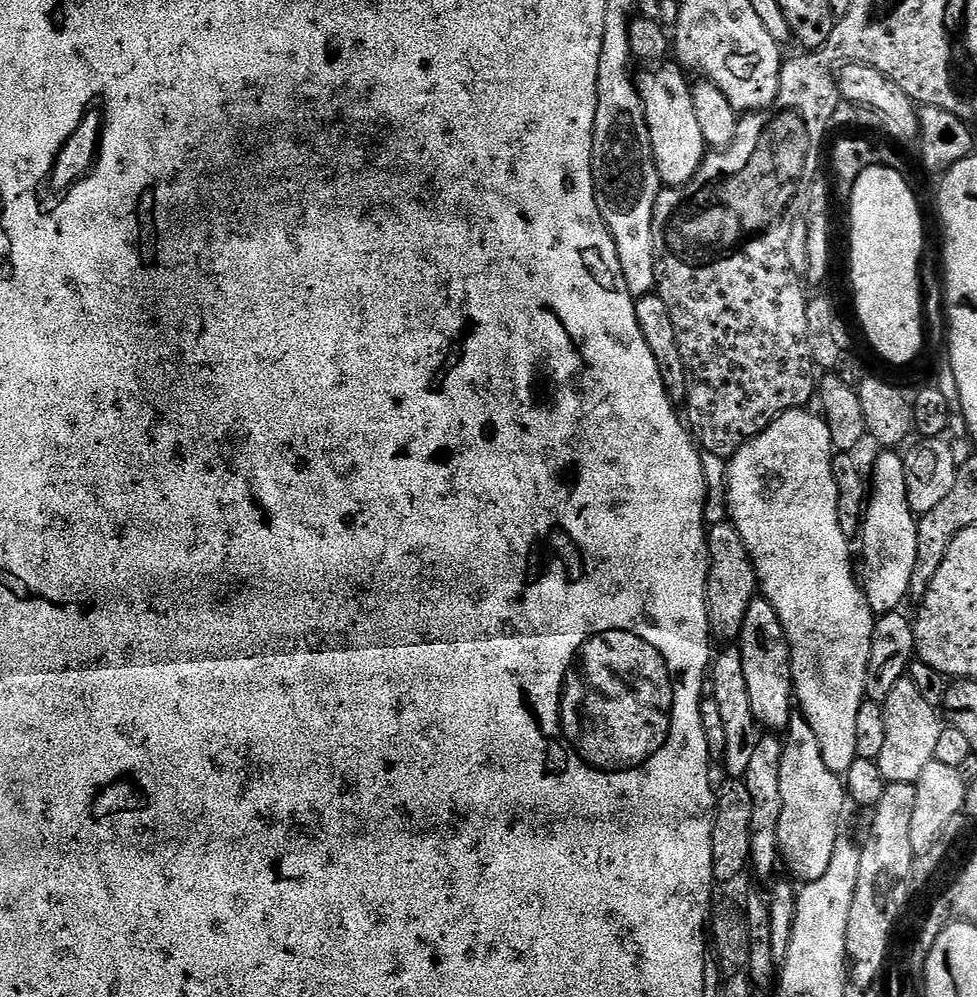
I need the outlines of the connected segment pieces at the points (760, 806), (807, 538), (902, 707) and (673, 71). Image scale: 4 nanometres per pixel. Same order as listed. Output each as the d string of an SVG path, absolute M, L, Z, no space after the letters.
M764 734L757 739L754 746L754 755L750 761L750 770L743 776L746 790L750 790L750 802L752 803L752 859L751 871L756 871L762 879L768 880L776 872L776 867L781 867L782 857L780 854L780 811L782 810L782 754L784 742L779 735Z
M797 410L782 414L770 427L762 430L762 434L758 434L748 444L743 444L730 457L729 464L732 465L728 468L728 508L732 511L731 523L736 525L738 534L742 534L742 542L752 559L756 578L759 587L762 589L763 599L769 600L774 606L774 610L778 610L782 630L788 639L790 654L792 655L792 687L799 715L803 716L806 722L810 722L810 730L814 730L814 738L818 738L818 746L822 750L822 762L826 762L828 769L834 773L847 774L852 763L858 759L856 755L858 710L864 705L868 690L866 678L868 677L870 646L872 645L872 635L874 634L877 617L868 602L867 591L862 587L861 581L860 584L856 581L856 572L852 569L852 552L848 549L850 538L844 533L840 525L838 486L832 469L834 449L830 438L830 430L826 426L823 415L817 414L815 411L813 411L814 413L808 411L812 410Z
M911 678L898 682L882 703L886 714L886 739L882 742L882 754L878 754L876 765L882 770L882 778L890 784L915 784L922 770L936 758L941 713L922 698Z
M664 62L655 70L635 77L636 89L644 100L644 113L650 130L650 142L658 166L661 185L673 190L683 189L694 178L706 155L702 129L698 126L698 114L694 114L693 85L679 63Z

